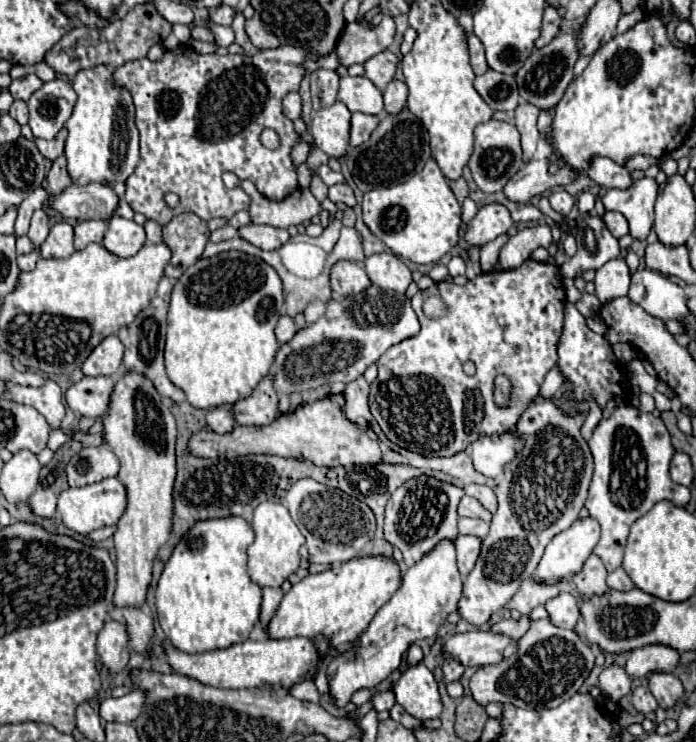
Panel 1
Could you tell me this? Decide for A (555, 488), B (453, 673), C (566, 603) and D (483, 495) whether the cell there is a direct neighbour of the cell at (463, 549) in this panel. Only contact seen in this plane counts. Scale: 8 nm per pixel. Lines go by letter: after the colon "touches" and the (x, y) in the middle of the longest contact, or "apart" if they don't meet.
A: touches (476, 560)
B: apart
C: apart
D: apart

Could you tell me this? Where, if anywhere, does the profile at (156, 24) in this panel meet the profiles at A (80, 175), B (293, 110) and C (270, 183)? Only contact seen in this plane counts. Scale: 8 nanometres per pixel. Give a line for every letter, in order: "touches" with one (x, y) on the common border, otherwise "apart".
A: touches (91, 67)
B: apart
C: touches (129, 61)

